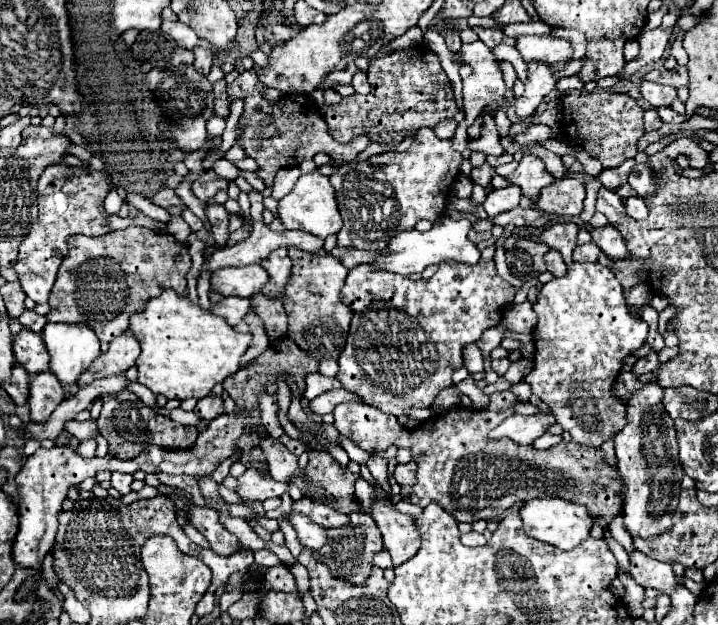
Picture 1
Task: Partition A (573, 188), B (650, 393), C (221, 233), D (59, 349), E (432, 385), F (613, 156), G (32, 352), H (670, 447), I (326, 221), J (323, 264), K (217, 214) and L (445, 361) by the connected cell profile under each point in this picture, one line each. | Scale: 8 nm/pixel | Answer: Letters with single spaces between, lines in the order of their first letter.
A
B H
C K
D
E L
F
G
I
J

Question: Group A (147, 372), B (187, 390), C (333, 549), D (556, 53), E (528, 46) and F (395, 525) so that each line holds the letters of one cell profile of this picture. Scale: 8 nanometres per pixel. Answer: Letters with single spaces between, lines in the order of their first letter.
A B
C
D E
F

